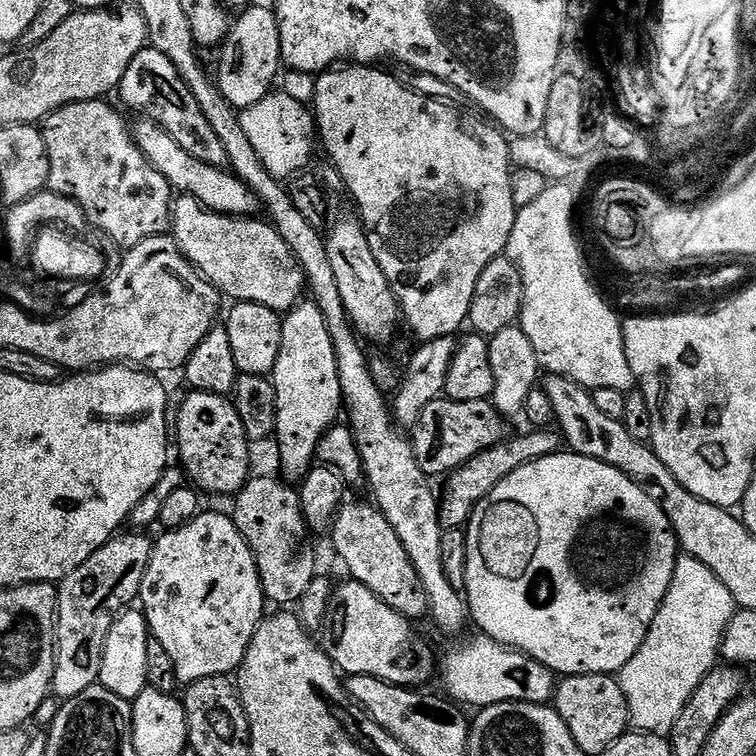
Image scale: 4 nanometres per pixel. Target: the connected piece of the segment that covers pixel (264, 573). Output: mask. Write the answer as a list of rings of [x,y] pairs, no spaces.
[[[253,475],[235,493],[234,519],[256,559],[265,601],[295,605],[318,575],[316,552],[308,541],[310,529],[304,521],[299,491],[277,477]]]

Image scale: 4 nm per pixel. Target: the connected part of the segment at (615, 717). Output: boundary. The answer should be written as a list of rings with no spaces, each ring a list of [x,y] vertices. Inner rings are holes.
[[[611,675],[606,676],[565,676],[557,679],[556,692],[550,697],[556,703],[555,715],[561,724],[568,729],[581,753],[603,753],[617,739],[620,732],[622,700],[618,695],[618,684]]]

